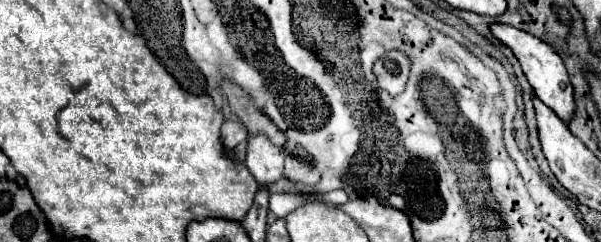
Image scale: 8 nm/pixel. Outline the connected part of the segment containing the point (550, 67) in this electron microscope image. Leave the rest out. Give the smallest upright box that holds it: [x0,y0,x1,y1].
[489,23,573,121]

